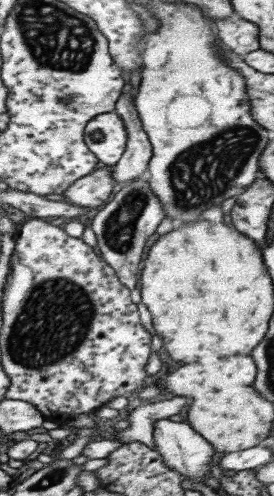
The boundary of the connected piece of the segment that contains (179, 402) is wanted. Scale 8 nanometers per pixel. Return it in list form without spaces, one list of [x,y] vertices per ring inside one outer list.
[[[174,396],[171,399],[138,406],[129,413],[129,417],[126,419],[129,422],[129,427],[119,430],[115,435],[116,440],[122,441],[124,444],[140,442],[150,449],[156,450],[157,447],[153,437],[153,428],[156,421],[180,413],[188,404],[187,397]]]

